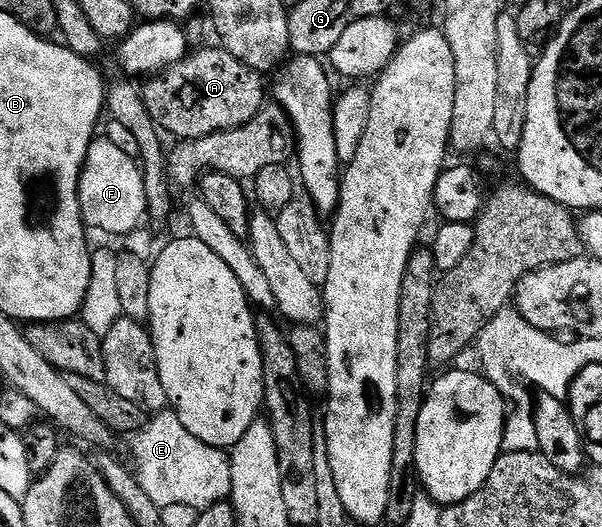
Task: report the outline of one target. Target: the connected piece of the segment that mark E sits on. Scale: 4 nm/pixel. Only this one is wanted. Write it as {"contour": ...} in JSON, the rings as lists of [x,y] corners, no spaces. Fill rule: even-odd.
{"contour":[[[171,410],[156,413],[140,432],[132,433],[131,440],[132,467],[137,481],[143,490],[147,490],[147,498],[151,498],[155,506],[162,509],[183,502],[183,506],[195,506],[200,510],[230,499],[229,452],[199,442],[199,438],[195,438]]]}

